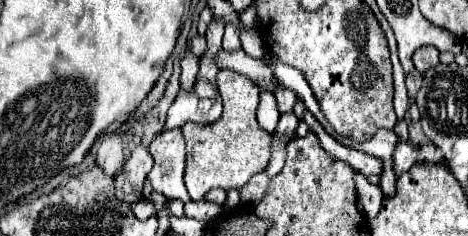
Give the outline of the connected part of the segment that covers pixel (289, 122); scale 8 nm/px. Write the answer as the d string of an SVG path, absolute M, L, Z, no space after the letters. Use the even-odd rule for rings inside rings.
M292 112L292 114L282 114L276 132L278 132L280 136L284 136L284 138L294 138L298 124L300 124L300 122L298 122L298 118L296 118L294 112Z

